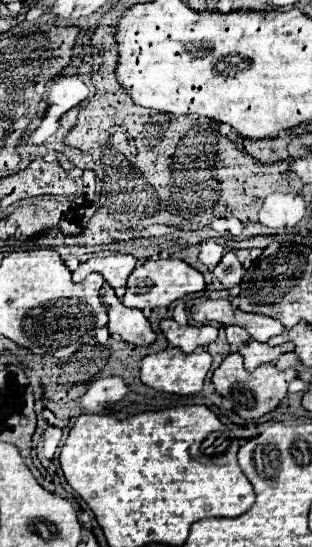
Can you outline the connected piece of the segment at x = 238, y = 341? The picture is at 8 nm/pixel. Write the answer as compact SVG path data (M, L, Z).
M226 327L226 339L232 345L232 349L244 357L244 367L248 371L254 371L262 363L276 361L282 353L294 351L294 343L270 347L268 343L260 343L260 341L252 339L246 333L246 329L242 329L242 327Z

